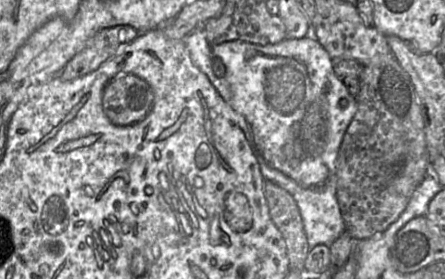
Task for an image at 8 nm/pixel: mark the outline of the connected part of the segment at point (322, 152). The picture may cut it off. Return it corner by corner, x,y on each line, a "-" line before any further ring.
197,28
186,35
183,40
194,65
208,77
223,100
245,120
251,135
251,144
255,149
256,157
258,159
260,170
264,179
266,181
271,181
288,191
296,201
304,225
304,231
309,247
313,248
320,244
330,246
338,237
346,232
346,224
342,218
336,196
337,160
344,134
357,111
357,100
347,90
343,83
343,79
340,79
335,74
333,69
333,59
331,56
314,36
306,36
299,39
287,37
281,42
271,45
257,45
241,40
226,41
220,44
211,44
206,39
203,28

